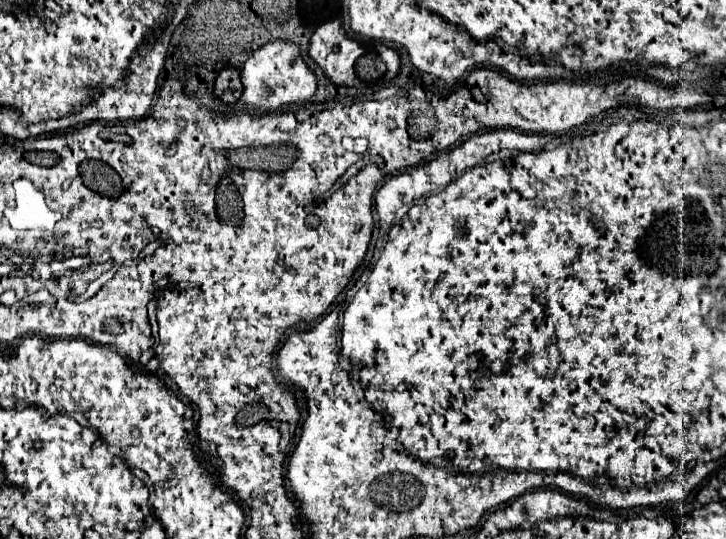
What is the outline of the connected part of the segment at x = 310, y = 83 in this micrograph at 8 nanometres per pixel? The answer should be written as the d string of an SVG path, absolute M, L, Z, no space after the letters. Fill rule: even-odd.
M272 38L258 48L242 68L242 100L256 110L280 110L282 106L308 100L316 92L316 74L308 68L294 42Z

